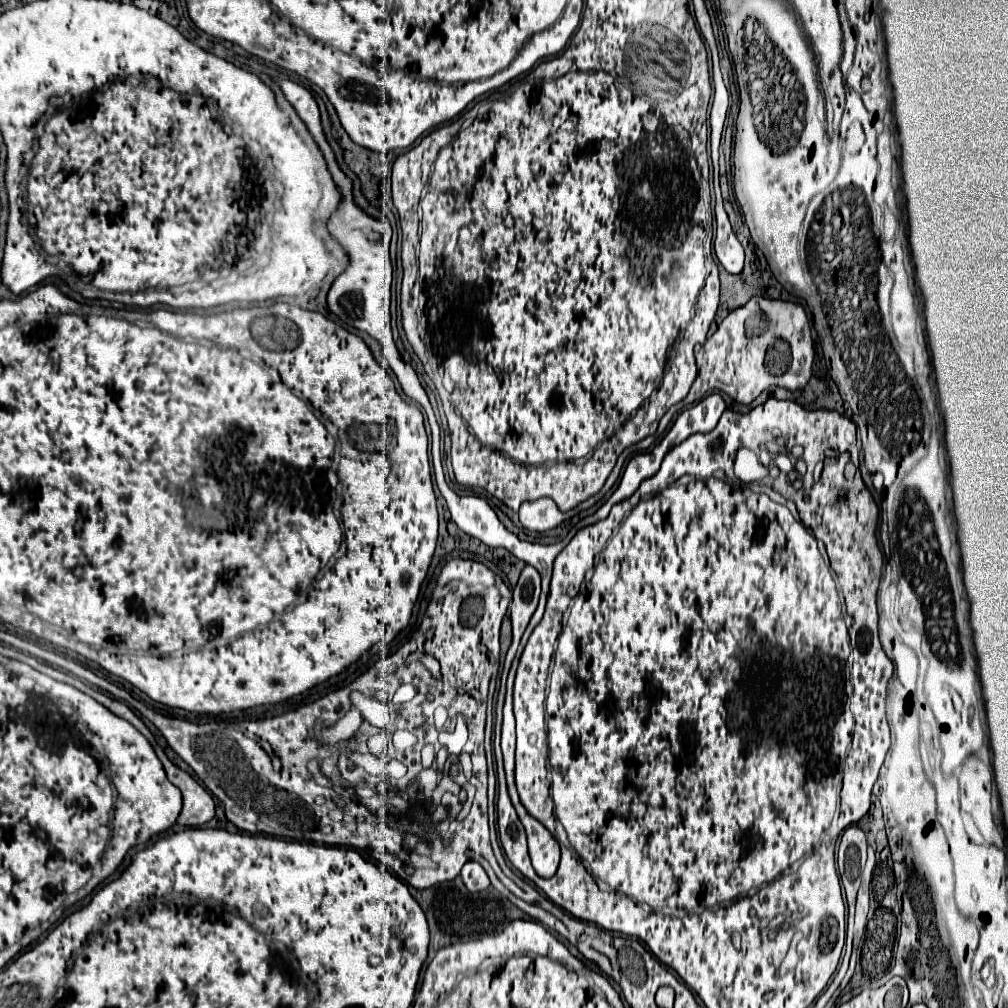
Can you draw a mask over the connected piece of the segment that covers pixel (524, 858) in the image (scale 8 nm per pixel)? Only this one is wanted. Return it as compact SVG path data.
M502 775L498 777L498 835L500 835L500 843L506 851L506 857L510 859L510 863L514 867L526 867L526 873L534 873L532 865L530 865L530 857L528 857L528 849L526 849L526 833L524 827L520 825L520 819L510 803L510 797L504 795L506 791L506 783L502 779Z

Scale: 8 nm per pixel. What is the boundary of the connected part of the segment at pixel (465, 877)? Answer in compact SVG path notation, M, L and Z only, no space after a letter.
M468 861L464 867L462 867L462 881L464 885L468 887L468 891L476 893L476 891L484 891L488 885L490 885L490 879L486 875L486 871L482 869L480 863L476 861Z

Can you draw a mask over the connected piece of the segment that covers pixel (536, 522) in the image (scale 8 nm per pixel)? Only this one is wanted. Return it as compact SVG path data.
M540 499L532 503L522 503L520 511L520 523L530 531L548 531L560 525L564 519L568 519L568 513L562 513L552 499Z

